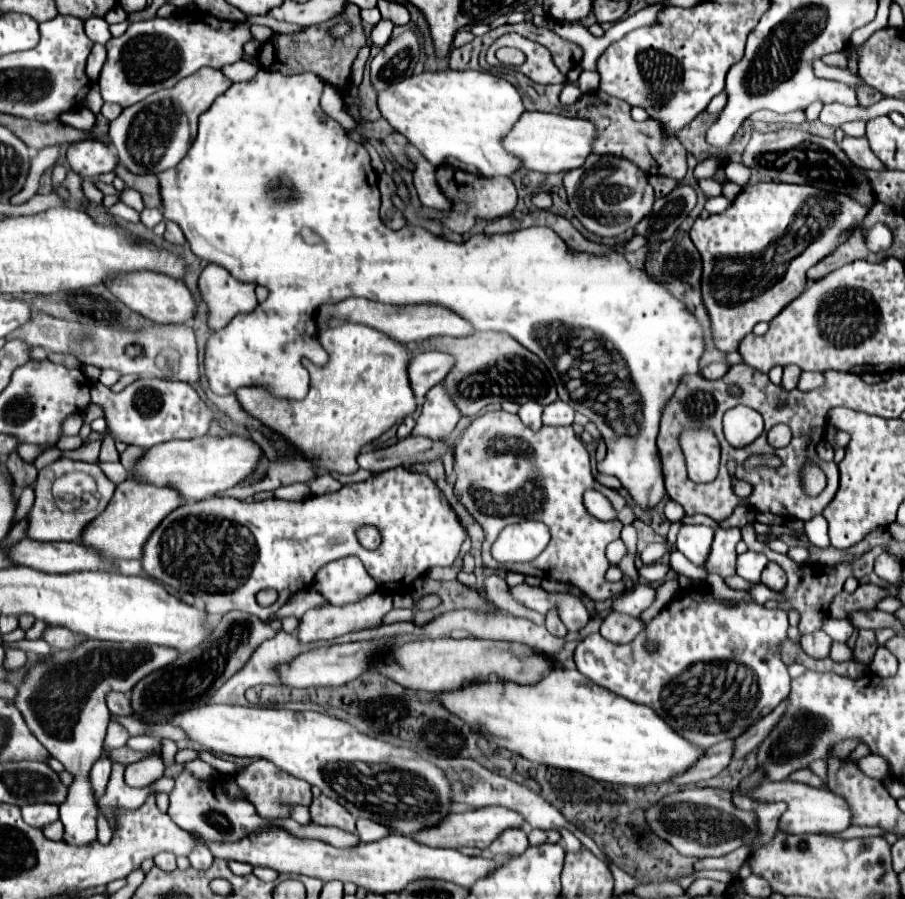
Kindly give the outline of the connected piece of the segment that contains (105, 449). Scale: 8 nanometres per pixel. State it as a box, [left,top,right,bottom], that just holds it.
[98,436,120,462]

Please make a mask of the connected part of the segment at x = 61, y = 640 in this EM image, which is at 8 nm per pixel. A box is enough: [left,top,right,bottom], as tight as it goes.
[42,627,78,651]

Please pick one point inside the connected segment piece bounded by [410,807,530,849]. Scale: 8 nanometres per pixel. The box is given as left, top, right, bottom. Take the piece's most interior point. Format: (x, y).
(479, 828)

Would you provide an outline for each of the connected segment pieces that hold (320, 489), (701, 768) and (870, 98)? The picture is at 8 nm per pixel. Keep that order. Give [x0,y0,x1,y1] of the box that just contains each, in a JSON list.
[[310,473,342,495],[670,741,734,785],[856,83,884,107]]

